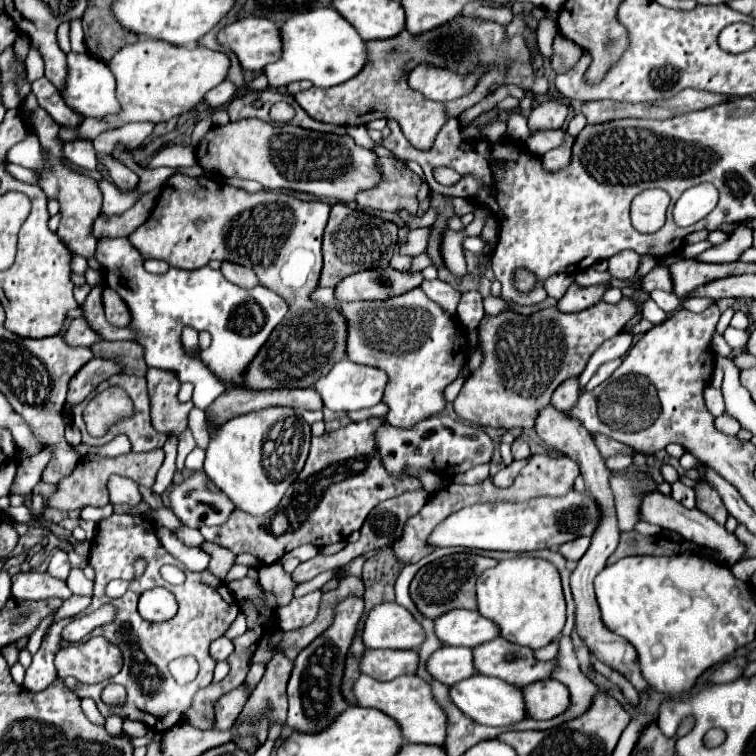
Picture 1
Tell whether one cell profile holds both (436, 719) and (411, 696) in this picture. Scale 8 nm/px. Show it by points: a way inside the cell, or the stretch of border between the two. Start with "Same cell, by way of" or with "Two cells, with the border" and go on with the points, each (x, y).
Same cell, by way of (422, 721)

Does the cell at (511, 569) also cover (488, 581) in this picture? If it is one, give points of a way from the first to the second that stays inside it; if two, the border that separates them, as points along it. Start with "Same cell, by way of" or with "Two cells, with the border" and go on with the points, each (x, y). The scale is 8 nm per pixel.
Same cell, by way of (499, 574)

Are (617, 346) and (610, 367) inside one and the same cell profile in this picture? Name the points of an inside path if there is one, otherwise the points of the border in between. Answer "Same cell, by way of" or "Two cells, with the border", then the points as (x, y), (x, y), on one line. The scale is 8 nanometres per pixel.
Two cells, with the border (585, 389), (585, 386), (587, 386), (589, 380), (591, 380), (601, 364), (622, 358)

